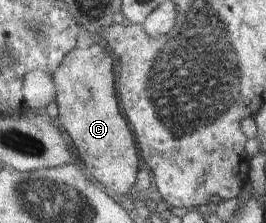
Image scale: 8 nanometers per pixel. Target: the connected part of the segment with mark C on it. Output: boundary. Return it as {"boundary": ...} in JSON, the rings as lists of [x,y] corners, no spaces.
{"boundary":[[[103,46],[75,48],[53,74],[57,88],[59,118],[57,123],[67,134],[87,170],[110,190],[126,197],[134,191],[140,154],[128,122],[120,112],[116,98],[114,60]]]}

